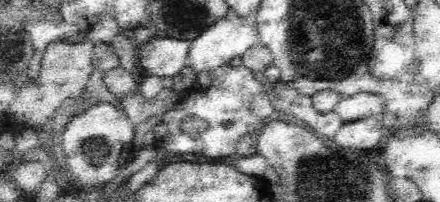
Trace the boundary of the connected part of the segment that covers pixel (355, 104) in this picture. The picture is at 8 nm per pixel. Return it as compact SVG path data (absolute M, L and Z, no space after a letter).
M360 92L343 97L333 109L342 118L343 123L367 117L379 120L383 116L384 98L376 93Z

